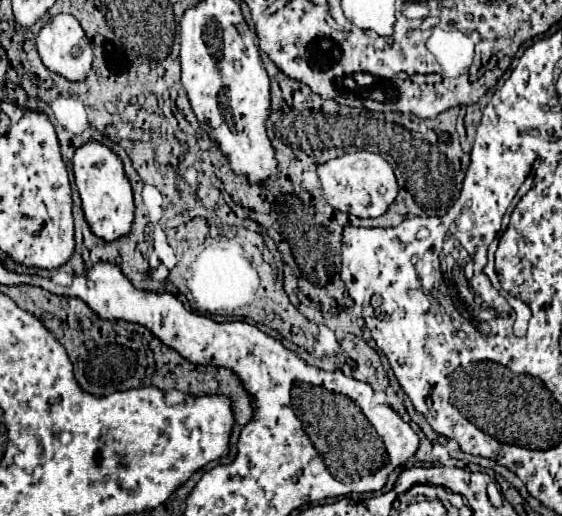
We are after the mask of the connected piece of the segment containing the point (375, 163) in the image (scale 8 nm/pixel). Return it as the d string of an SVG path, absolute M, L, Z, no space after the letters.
M356 151L332 159L324 165L318 165L318 175L322 181L322 191L326 201L334 209L354 217L380 217L386 213L386 209L394 203L398 195L398 183L390 163L376 153Z

